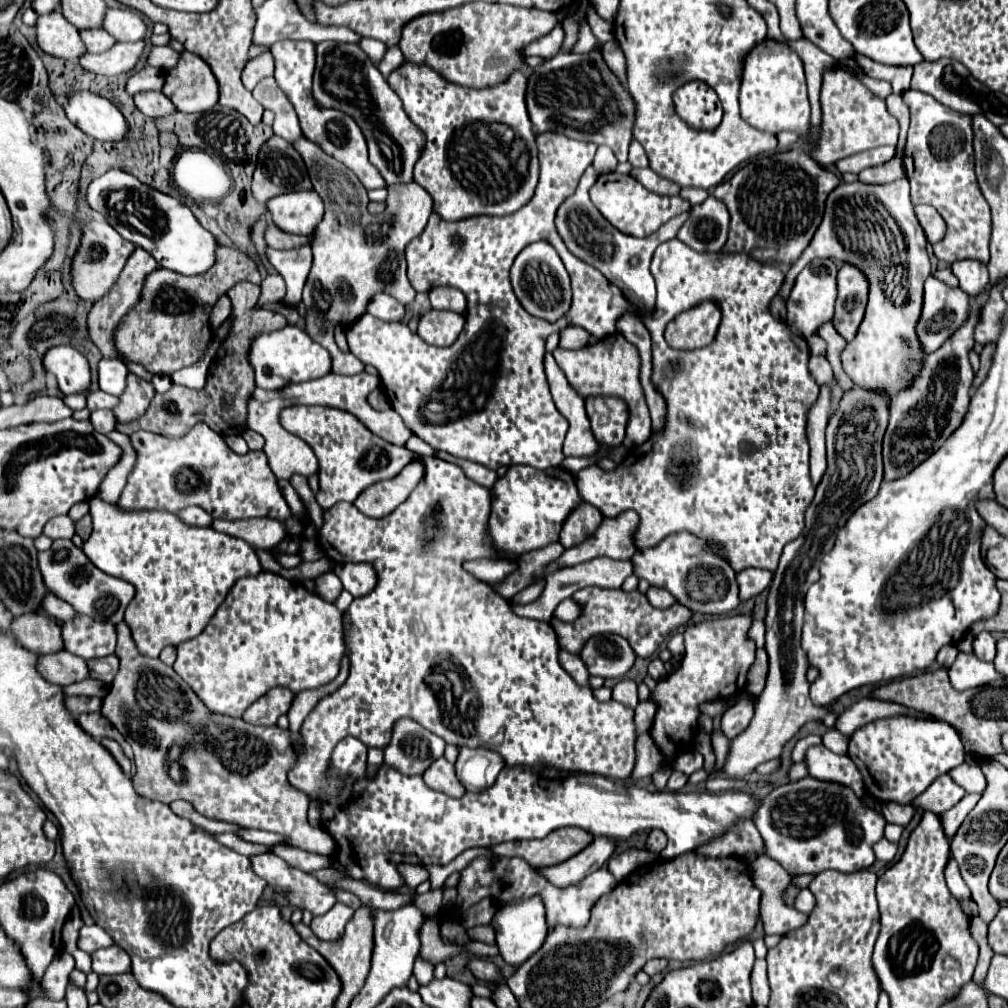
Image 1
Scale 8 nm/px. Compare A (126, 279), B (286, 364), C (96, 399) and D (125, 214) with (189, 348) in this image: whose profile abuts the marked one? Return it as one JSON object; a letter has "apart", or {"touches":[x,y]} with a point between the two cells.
{"A":{"touches":[128,312]},"B":"apart","C":"apart","D":{"touches":[194,274]}}

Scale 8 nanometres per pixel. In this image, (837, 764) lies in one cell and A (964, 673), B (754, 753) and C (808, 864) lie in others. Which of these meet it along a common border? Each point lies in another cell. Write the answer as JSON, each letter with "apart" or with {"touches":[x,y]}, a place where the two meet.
{"A":"apart","B":"apart","C":{"touches":[835,783]}}

